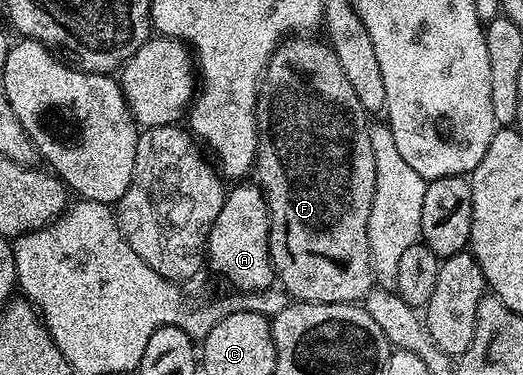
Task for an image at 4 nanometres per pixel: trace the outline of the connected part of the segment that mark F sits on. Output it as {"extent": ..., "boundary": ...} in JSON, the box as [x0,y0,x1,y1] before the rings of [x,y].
{"extent":[256,34,376,304],"boundary":[[[294,34],[282,41],[266,63],[264,79],[258,94],[258,159],[256,161],[257,183],[266,193],[266,210],[270,218],[270,264],[281,289],[288,297],[304,304],[358,304],[376,288],[374,271],[370,265],[370,247],[368,246],[368,218],[372,214],[372,198],[376,186],[376,158],[370,141],[368,113],[360,106],[340,58],[336,58],[329,43],[310,40],[309,35]]]}

